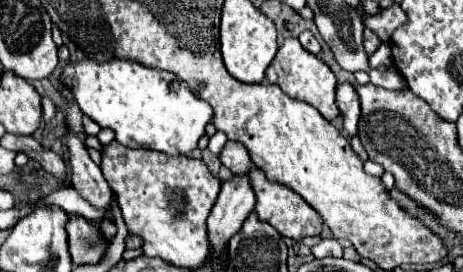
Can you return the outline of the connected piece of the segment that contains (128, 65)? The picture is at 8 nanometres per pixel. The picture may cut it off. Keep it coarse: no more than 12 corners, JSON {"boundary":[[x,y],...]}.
{"boundary":[[132,60],[62,72],[80,110],[128,148],[188,154],[212,108]]}

